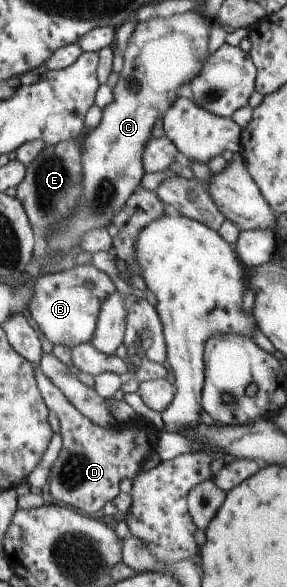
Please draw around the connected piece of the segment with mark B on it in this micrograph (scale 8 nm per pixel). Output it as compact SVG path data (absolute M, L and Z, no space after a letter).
M74 263L70 269L52 272L36 279L27 310L38 333L52 345L76 347L92 339L100 305L112 291L115 291L114 283L108 279L106 273L94 268L92 264Z

